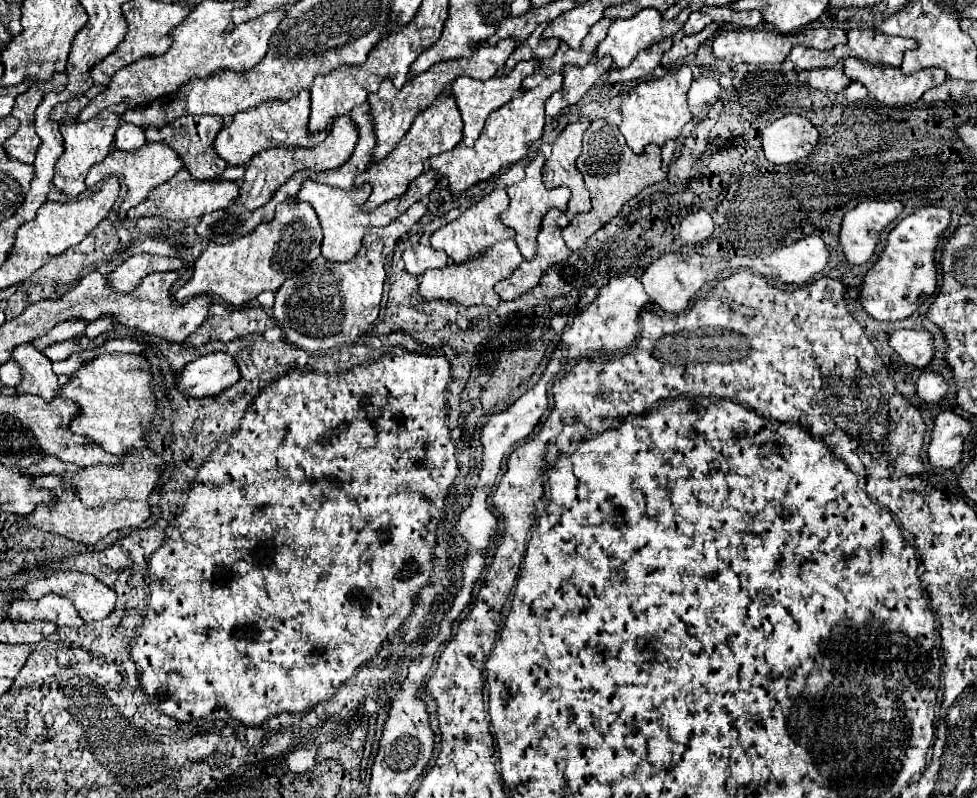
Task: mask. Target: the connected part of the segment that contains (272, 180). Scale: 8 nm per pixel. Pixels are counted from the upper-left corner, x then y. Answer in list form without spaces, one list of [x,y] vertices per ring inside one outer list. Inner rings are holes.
[[[342,116],[340,120],[336,120],[332,124],[328,138],[314,148],[268,148],[264,152],[260,152],[258,156],[252,158],[252,164],[246,166],[246,174],[240,180],[240,196],[236,198],[236,202],[246,206],[248,210],[256,210],[256,208],[264,206],[272,198],[272,192],[276,192],[276,188],[280,188],[280,184],[284,184],[294,172],[298,172],[298,170],[320,172],[320,170],[332,170],[332,168],[344,164],[350,158],[350,154],[354,152],[356,140],[358,140],[358,130],[356,130],[354,122],[348,116]]]

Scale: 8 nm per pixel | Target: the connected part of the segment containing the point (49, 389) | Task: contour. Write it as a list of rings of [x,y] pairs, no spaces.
[[[20,344],[12,350],[12,360],[16,360],[22,370],[22,380],[16,386],[18,394],[36,394],[44,400],[52,400],[58,390],[58,376],[52,372],[52,362],[32,344]]]

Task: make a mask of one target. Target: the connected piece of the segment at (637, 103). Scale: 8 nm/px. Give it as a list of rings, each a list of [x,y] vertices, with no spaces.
[[[682,66],[680,70],[668,72],[662,78],[642,82],[636,88],[632,88],[622,102],[622,124],[620,132],[626,138],[626,144],[636,152],[642,154],[648,144],[664,146],[668,140],[676,140],[682,134],[684,124],[690,120],[690,110],[686,104],[686,94],[692,84],[692,72],[688,66]]]

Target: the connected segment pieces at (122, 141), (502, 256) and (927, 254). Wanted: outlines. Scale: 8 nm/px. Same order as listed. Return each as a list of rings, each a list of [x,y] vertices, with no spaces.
[[[124,124],[116,130],[116,140],[114,140],[114,146],[118,150],[124,150],[124,152],[134,152],[138,150],[140,146],[144,146],[146,138],[144,138],[144,130],[140,126],[134,126],[134,124]]]
[[[514,240],[498,242],[490,250],[486,250],[480,258],[470,260],[468,264],[448,264],[442,270],[428,270],[420,278],[420,296],[430,300],[452,300],[460,306],[488,306],[496,308],[500,304],[500,296],[494,292],[494,284],[508,278],[512,270],[516,270],[522,264],[522,254]]]
[[[926,206],[906,216],[888,234],[888,244],[880,260],[864,276],[860,300],[864,310],[876,320],[904,320],[936,290],[936,246],[944,230],[950,226],[950,210]]]

